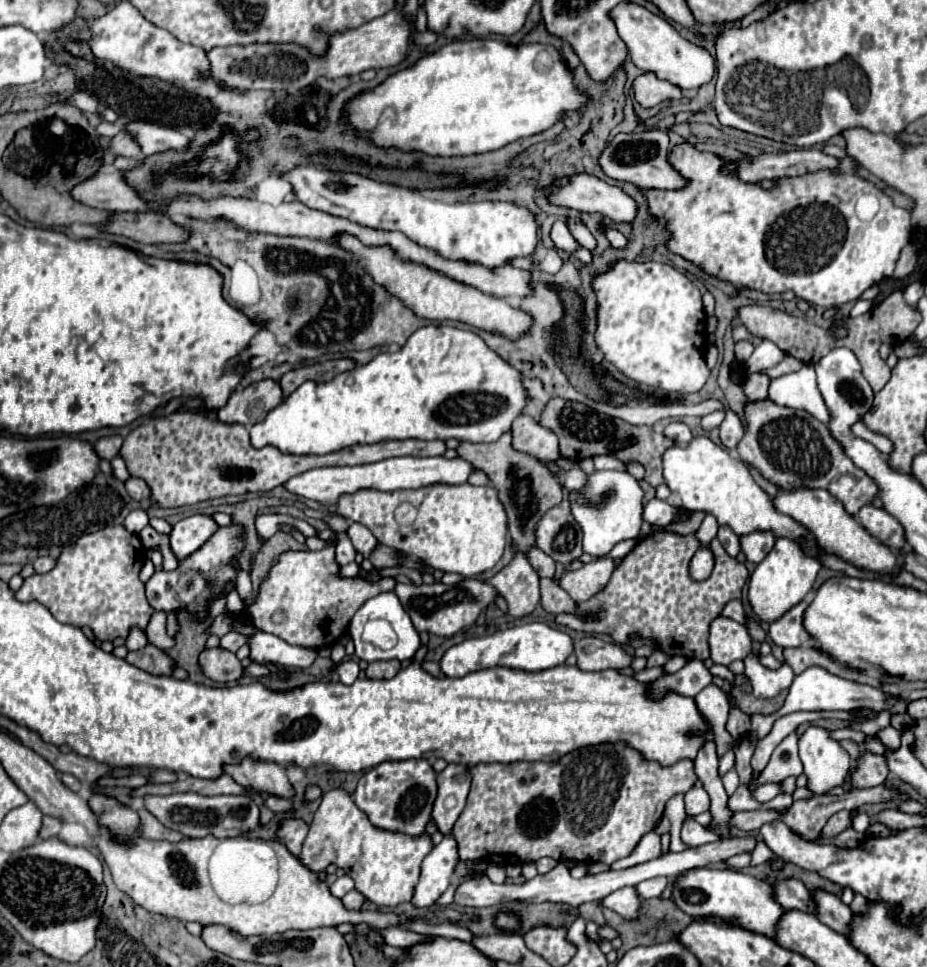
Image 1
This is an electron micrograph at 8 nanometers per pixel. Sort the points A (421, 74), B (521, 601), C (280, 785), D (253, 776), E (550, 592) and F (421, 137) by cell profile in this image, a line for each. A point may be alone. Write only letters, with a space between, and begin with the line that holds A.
A F
B
C D
E

